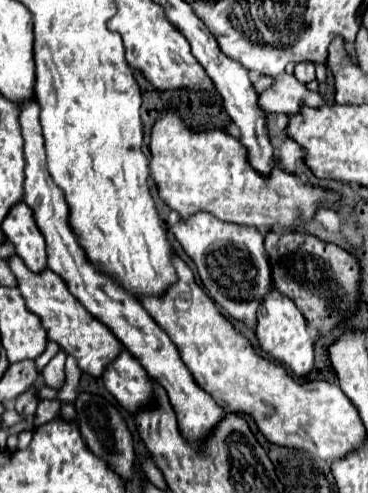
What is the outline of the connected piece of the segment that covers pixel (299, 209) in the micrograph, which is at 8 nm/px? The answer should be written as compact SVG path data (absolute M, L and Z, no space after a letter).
M163 114L157 118L151 130L151 176L159 186L159 196L171 210L177 210L181 218L197 212L209 212L223 222L267 228L281 226L285 230L295 228L297 222L313 220L319 208L333 208L339 204L341 194L321 186L303 182L297 174L275 166L271 174L259 176L249 164L247 148L227 132L189 132L183 120L175 114Z

